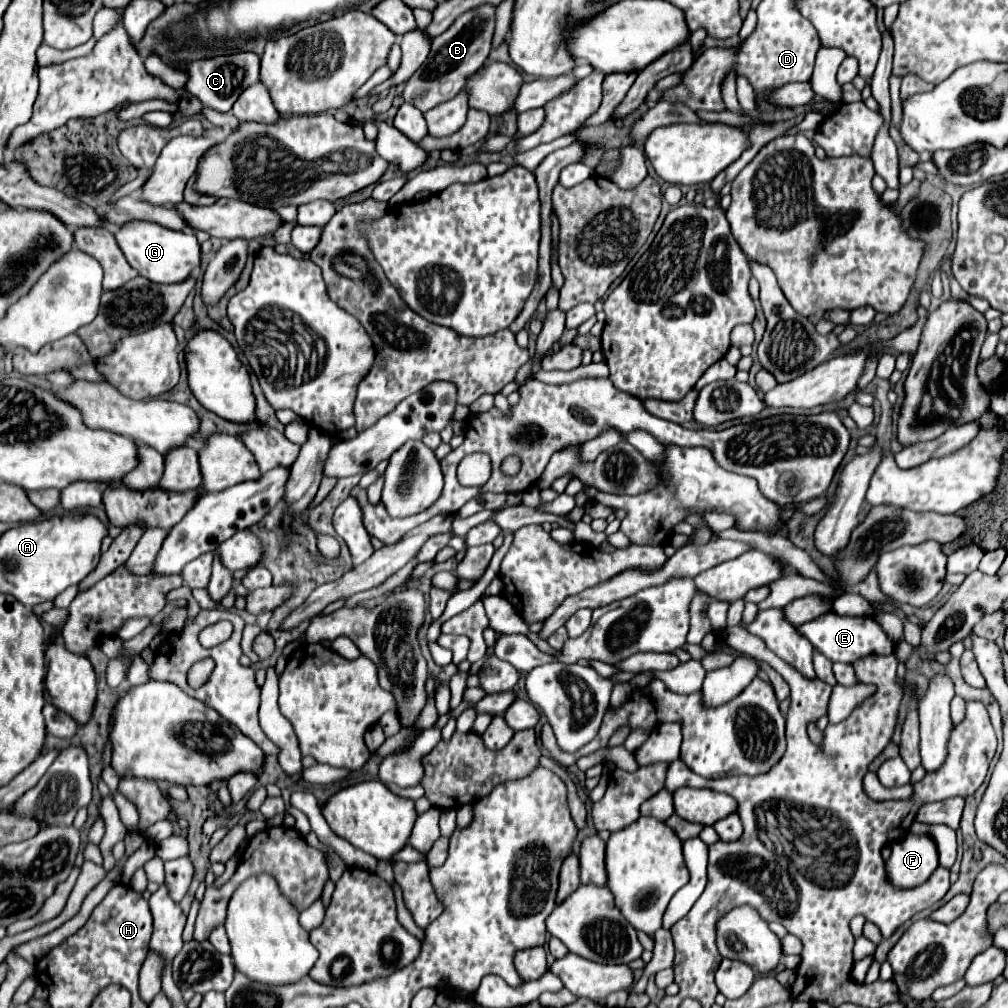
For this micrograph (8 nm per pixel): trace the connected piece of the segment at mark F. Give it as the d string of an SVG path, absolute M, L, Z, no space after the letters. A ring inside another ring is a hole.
M908 834L892 844L892 856L886 862L888 878L898 888L914 888L930 878L938 868L936 842L926 834Z

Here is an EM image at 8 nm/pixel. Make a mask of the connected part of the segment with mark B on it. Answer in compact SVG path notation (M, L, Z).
M480 6L472 12L462 14L444 34L436 36L428 60L404 84L404 92L402 92L404 100L408 104L414 104L420 112L426 112L442 102L452 100L466 86L466 80L472 74L476 74L476 70L480 70L482 64L486 62L492 48L494 20L496 20L496 8Z

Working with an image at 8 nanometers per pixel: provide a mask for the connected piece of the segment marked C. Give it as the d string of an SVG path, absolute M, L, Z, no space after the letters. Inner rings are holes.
M242 52L242 54L232 54L232 56L218 56L210 60L198 60L188 64L188 74L190 80L186 84L186 90L196 96L202 106L218 110L218 112L228 112L232 104L238 100L238 96L254 82L260 80L260 56L252 52Z

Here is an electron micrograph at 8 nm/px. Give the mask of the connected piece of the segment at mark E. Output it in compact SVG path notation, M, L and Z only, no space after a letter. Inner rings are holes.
M826 612L820 618L814 618L812 622L806 622L796 628L820 654L824 654L832 662L846 662L852 664L858 658L864 658L868 654L892 654L894 642L884 634L880 624L872 618L850 618L850 616L838 616L834 612Z

